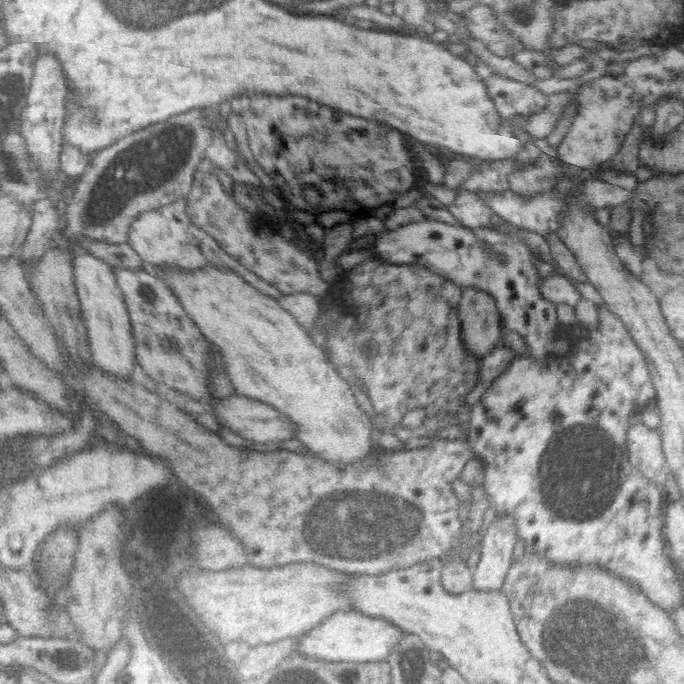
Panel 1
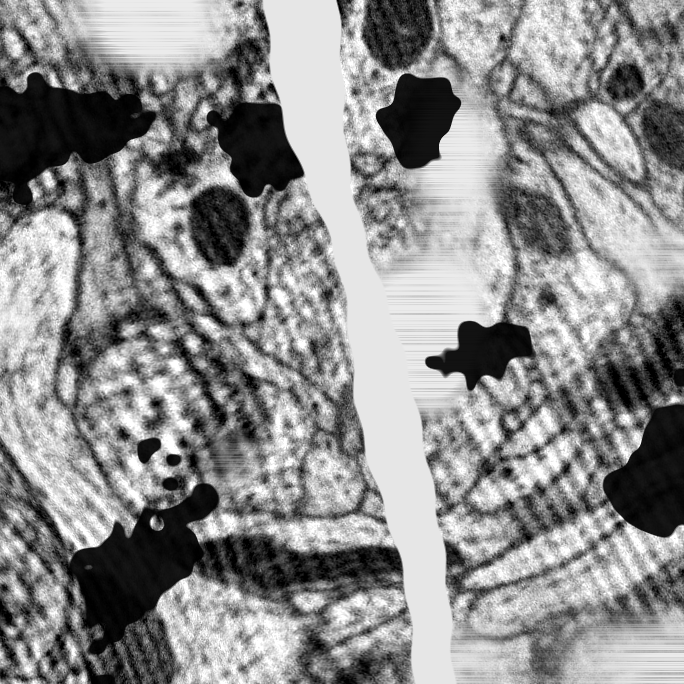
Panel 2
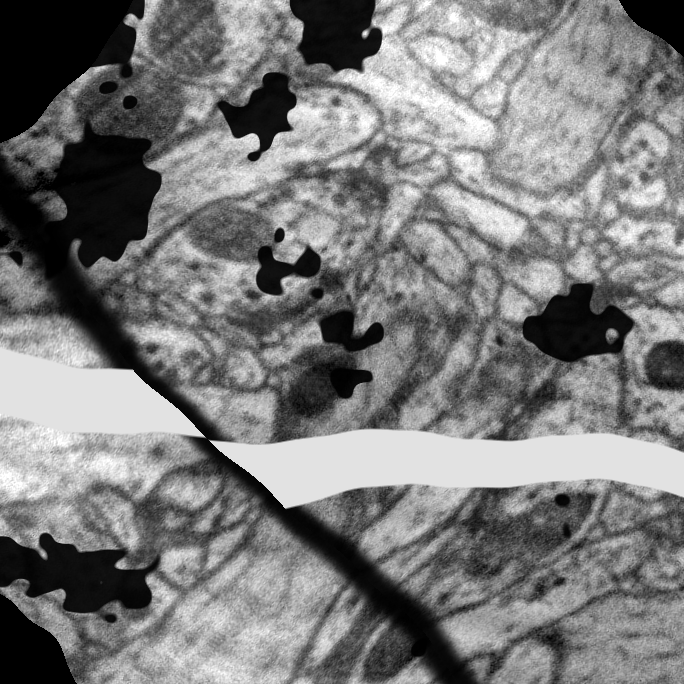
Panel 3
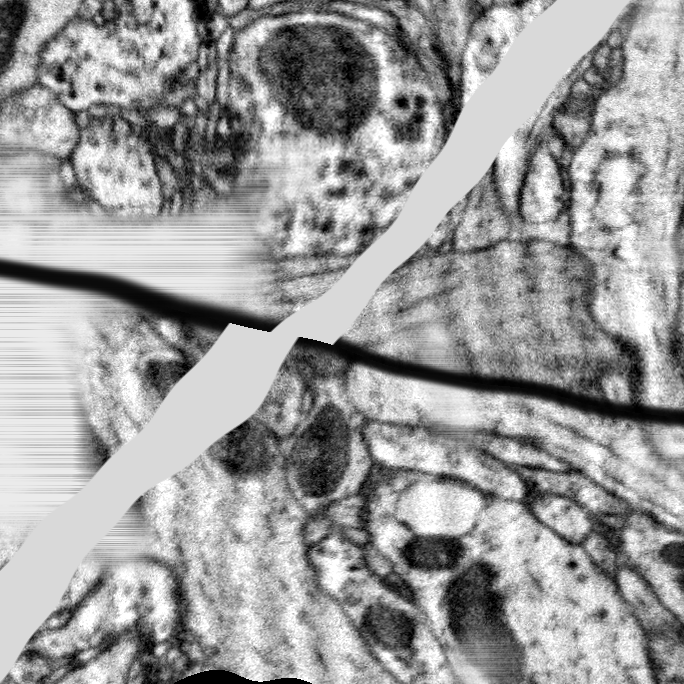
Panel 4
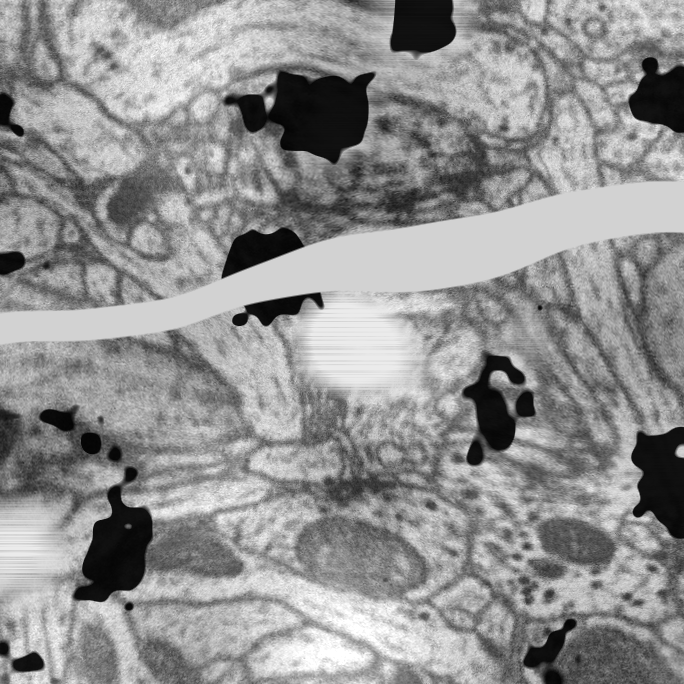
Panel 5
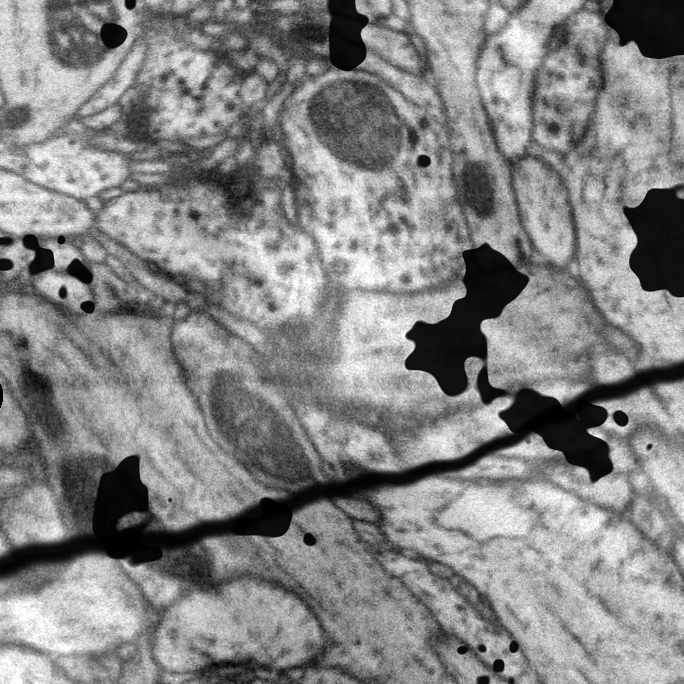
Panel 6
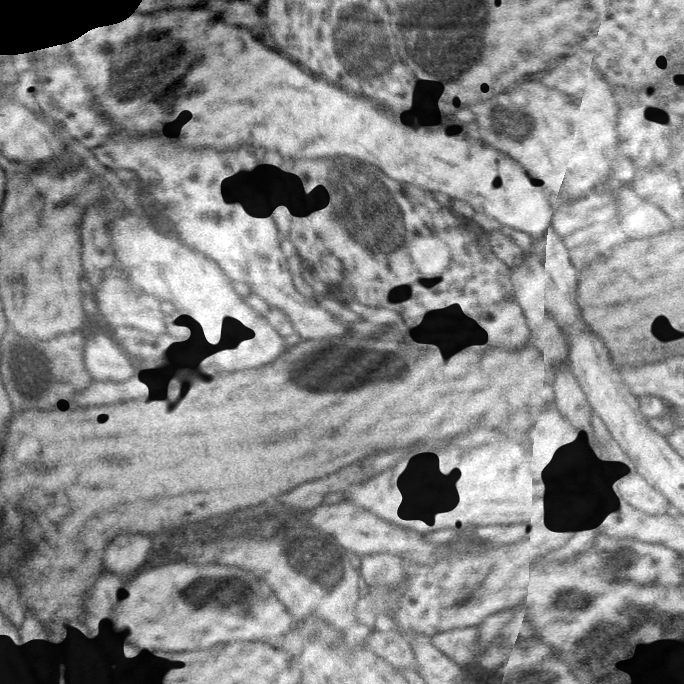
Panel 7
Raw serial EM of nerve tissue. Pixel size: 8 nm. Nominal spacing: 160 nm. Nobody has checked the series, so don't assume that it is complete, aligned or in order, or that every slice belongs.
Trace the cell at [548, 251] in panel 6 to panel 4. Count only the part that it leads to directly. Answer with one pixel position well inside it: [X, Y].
[542, 197]

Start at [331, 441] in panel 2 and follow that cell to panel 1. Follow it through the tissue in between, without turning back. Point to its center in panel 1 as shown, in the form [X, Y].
[171, 238]

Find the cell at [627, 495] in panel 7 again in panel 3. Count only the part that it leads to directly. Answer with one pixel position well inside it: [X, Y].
[678, 294]

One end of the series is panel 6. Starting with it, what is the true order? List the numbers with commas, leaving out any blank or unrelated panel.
6, 4, 7, 3, 5, 1, 2

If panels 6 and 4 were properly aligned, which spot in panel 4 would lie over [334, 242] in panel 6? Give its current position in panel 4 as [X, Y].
[276, 227]

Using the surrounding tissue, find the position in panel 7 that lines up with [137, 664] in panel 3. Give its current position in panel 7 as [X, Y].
[29, 425]

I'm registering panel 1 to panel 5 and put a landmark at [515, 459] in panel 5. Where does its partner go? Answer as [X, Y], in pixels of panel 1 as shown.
[540, 383]

